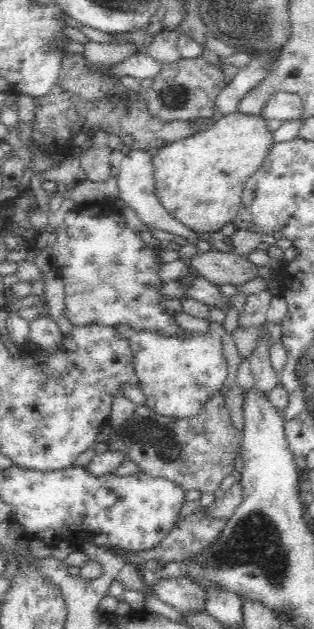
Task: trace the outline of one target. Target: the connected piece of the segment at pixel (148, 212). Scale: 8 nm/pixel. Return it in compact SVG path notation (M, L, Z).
M130 149L120 163L119 175L116 177L118 197L141 218L143 224L157 230L169 232L188 241L197 241L198 234L176 221L162 206L155 189L154 169L151 154L145 149Z

